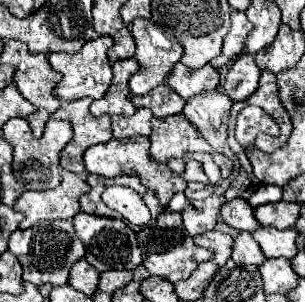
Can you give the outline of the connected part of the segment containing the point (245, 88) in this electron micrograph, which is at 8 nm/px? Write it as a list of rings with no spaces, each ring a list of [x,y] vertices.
[[[243,52],[231,66],[227,80],[225,80],[225,94],[231,100],[245,100],[253,94],[259,84],[261,70],[255,64],[255,54]]]

